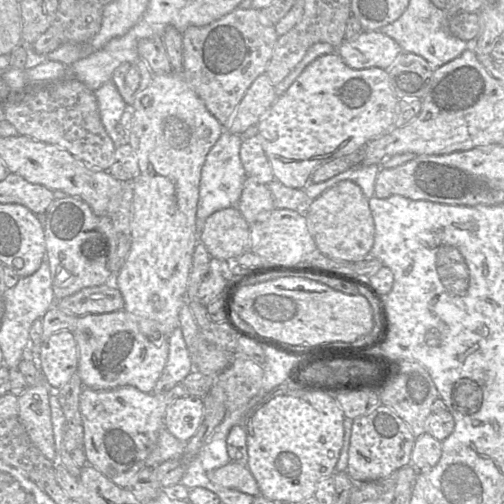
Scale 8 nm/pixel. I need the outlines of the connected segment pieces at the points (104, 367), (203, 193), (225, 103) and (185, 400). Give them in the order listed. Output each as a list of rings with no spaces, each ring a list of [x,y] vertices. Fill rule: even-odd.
[[[125,310],[80,316],[73,335],[79,353],[77,373],[83,387],[102,390],[130,385],[151,393],[168,360],[169,336],[149,340],[140,331],[137,317]]]
[[[224,129],[218,141],[207,154],[202,167],[199,185],[199,201],[196,218],[197,242],[201,242],[200,235],[204,224],[212,213],[224,208],[237,207],[243,184],[247,178],[240,158],[241,144],[242,138],[240,135],[233,134]]]
[[[237,7],[205,26],[189,26],[183,32],[183,71],[186,81],[203,100],[208,111],[225,127],[230,124],[237,106],[253,81],[266,72],[278,39],[275,25],[257,9]]]
[[[187,395],[167,407],[164,428],[179,441],[187,442],[197,432],[204,414],[202,398]]]

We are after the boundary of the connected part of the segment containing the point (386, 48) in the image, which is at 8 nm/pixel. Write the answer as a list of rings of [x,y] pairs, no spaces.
[[[379,30],[361,31],[352,40],[344,40],[336,51],[353,69],[389,69],[402,53],[398,43]]]

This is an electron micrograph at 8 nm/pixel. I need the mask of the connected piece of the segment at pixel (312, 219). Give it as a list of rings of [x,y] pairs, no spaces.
[[[350,180],[337,183],[310,202],[304,215],[317,249],[331,259],[355,263],[373,247],[375,226],[369,199],[365,197],[362,189]]]

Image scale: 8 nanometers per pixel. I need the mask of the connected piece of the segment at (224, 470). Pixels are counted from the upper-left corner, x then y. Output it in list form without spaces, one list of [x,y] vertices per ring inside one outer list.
[[[230,461],[228,464],[208,471],[208,479],[218,486],[237,490],[252,496],[260,495],[258,484],[247,466]]]

